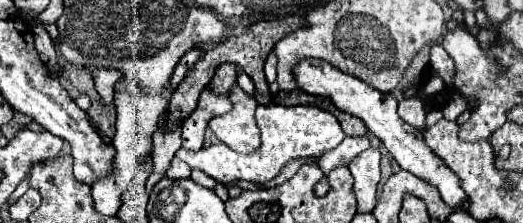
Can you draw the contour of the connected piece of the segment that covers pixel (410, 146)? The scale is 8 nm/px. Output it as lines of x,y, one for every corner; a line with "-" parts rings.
308,59
308,61
298,61
298,65
294,67
294,79
298,89
306,91
308,95
316,95
316,97
326,97
332,101
332,105
348,115
354,115
358,119
364,121
364,125
368,127
368,131
372,131
374,135
378,135
378,139
386,145
386,149
390,151
390,155
398,161
398,165
410,173
414,173
416,177
428,181
430,185
434,185
442,199
450,205
450,207
462,207
466,205
466,195
458,183
458,177
446,167
442,165
442,161
438,157
434,157
434,153
428,149
428,145
422,139
422,133
410,125
406,125
398,113
396,113
396,99
390,93
380,93
374,87
370,87
368,83
342,73
340,69
336,69
334,65
330,65
328,61
320,61
320,59

